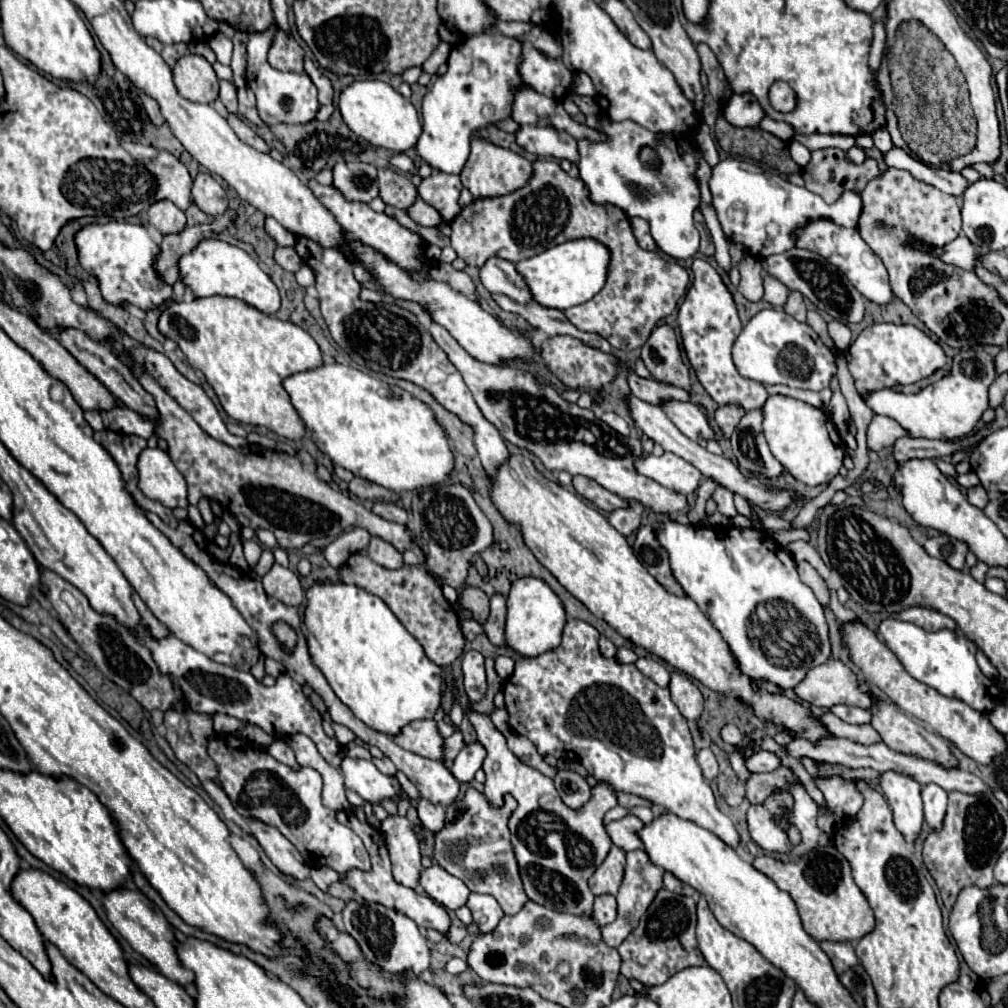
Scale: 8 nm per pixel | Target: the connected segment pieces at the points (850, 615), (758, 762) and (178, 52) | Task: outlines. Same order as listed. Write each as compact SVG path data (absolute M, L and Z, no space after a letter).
M831 588L831 602L829 602L829 606L831 606L831 610L835 612L835 616L837 616L837 620L839 620L841 624L853 624L853 622L859 622L857 614L855 614L853 610L847 610L847 608L843 608L843 606L839 604L837 594L835 594L833 588Z
M757 750L751 758L749 758L749 770L751 772L771 772L781 764L779 756L767 752L767 750Z
M147 38L147 44L163 56L163 60L167 62L167 66L175 66L175 62L179 60L179 56L183 56L187 52L187 44L161 44L159 40L155 38Z

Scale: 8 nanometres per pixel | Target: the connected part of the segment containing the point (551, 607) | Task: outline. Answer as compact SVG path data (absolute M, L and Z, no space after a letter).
M521 578L511 584L511 592L507 596L507 626L505 640L507 646L519 656L539 656L561 644L561 632L565 626L565 610L557 594L537 578Z

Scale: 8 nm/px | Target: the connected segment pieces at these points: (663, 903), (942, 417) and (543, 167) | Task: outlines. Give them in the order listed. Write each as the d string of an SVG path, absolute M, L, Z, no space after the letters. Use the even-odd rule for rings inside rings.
M659 890L649 910L641 916L639 926L625 938L625 942L617 948L621 954L621 974L629 980L639 980L647 986L665 984L669 976L691 968L691 966L705 966L705 958L697 948L695 938L695 900L689 896L673 894L669 890ZM683 934L683 940L681 940Z
M961 350L953 358L951 376L945 376L939 382L911 396L893 390L879 390L873 392L865 402L877 414L889 416L895 422L899 422L913 438L955 440L971 434L977 422L981 420L981 414L989 406L987 388L991 386L993 380L995 380L995 366L991 356L977 350Z
M533 162L533 176L525 188L499 198L473 200L451 220L449 226L453 250L461 260L477 268L491 256L515 264L579 238L593 238L607 246L611 262L603 290L589 302L565 310L565 318L583 332L599 334L613 350L627 352L641 348L653 328L677 308L689 288L689 274L681 264L639 248L627 214L615 206L593 204L587 198L583 180L571 178L557 162Z

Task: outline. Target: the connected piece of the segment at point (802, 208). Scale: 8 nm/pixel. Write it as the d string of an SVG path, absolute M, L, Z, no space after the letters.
M737 158L721 160L713 168L709 188L727 240L743 244L747 252L757 260L765 260L765 256L781 254L793 248L793 228L803 226L815 218L829 218L839 226L857 228L857 220L863 208L859 192L843 192L835 204L825 204L821 196L809 192L805 186L789 184L779 174L775 176L751 162Z

